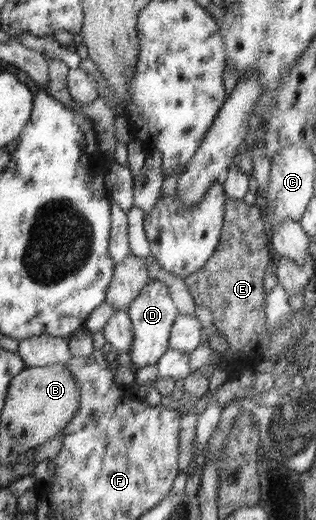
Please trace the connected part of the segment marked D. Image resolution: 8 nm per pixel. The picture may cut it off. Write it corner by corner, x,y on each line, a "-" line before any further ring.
153,279
145,285
144,292
141,292
127,309
133,326
133,345
129,349
131,362
138,369
155,364
171,348
172,326
176,322
175,318
179,317
177,306
169,296
169,288
161,280

